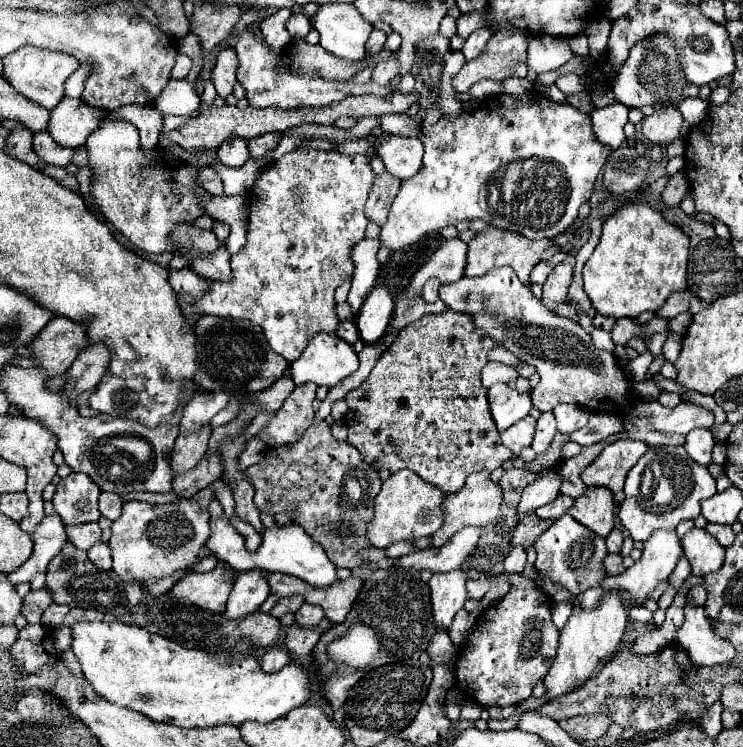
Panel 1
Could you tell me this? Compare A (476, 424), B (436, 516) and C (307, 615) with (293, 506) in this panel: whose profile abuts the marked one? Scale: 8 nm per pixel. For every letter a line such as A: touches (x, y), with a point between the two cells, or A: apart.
A: touches (361, 456)
B: touches (373, 513)
C: apart

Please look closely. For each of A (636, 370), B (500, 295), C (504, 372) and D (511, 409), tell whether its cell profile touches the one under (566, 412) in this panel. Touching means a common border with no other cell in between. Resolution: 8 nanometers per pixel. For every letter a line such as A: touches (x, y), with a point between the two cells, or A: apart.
A: apart
B: touches (570, 403)
C: apart
D: apart

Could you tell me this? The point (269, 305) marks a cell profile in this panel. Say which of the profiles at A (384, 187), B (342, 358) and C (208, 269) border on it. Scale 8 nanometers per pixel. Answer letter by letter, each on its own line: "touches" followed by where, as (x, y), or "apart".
A: touches (366, 201)
B: touches (308, 341)
C: touches (231, 272)

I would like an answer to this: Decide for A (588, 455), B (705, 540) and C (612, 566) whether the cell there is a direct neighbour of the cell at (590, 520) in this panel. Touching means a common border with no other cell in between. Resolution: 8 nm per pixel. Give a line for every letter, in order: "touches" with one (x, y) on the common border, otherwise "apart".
A: touches (582, 494)
B: apart
C: apart

